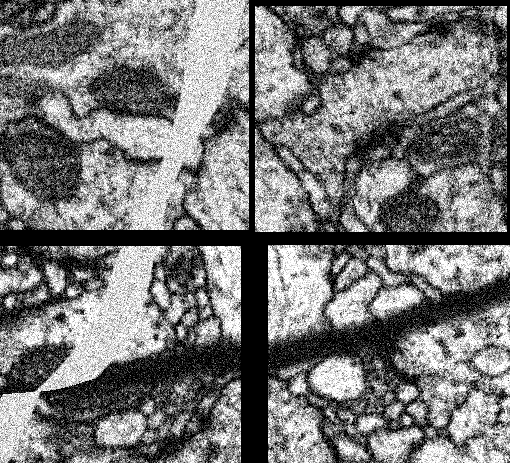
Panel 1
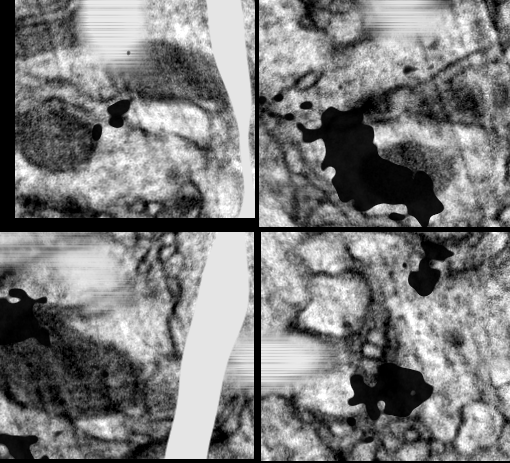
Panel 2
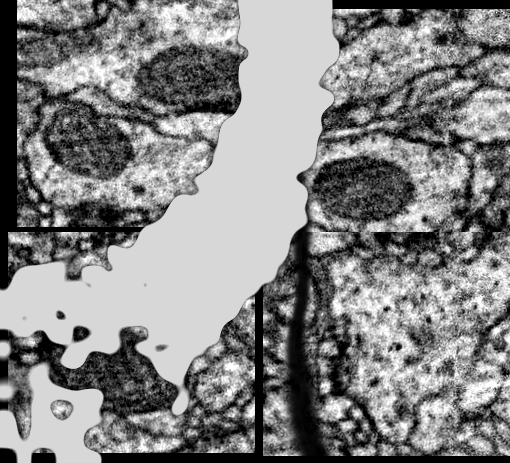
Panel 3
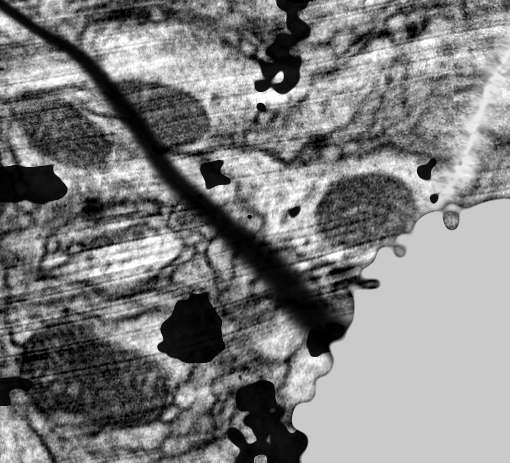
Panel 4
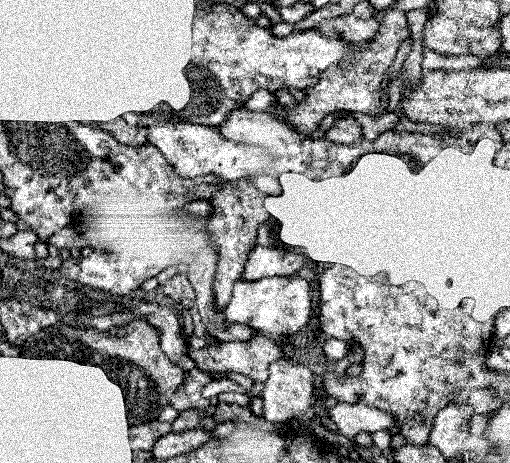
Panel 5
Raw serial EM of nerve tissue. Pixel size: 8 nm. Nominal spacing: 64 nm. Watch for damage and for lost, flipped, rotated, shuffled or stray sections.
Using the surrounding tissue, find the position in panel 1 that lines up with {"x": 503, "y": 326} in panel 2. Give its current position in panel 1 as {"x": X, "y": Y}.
{"x": 505, "y": 319}

